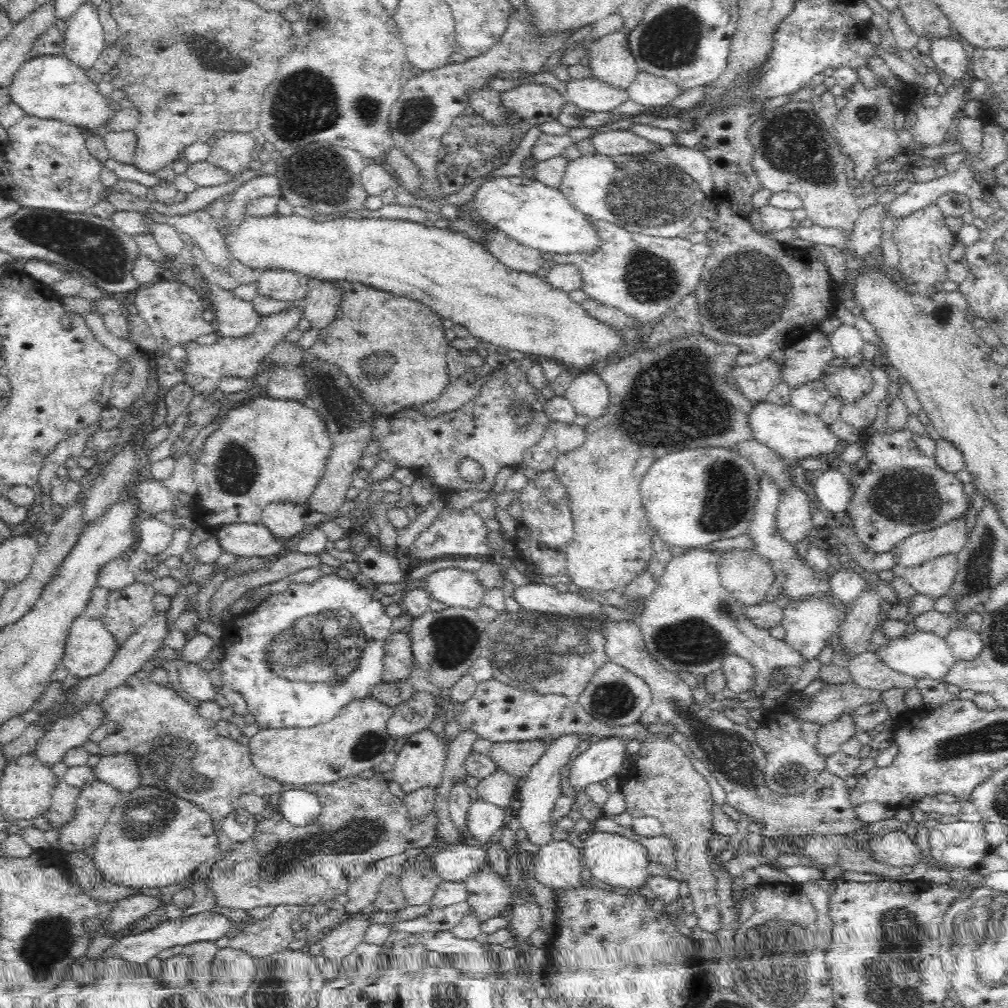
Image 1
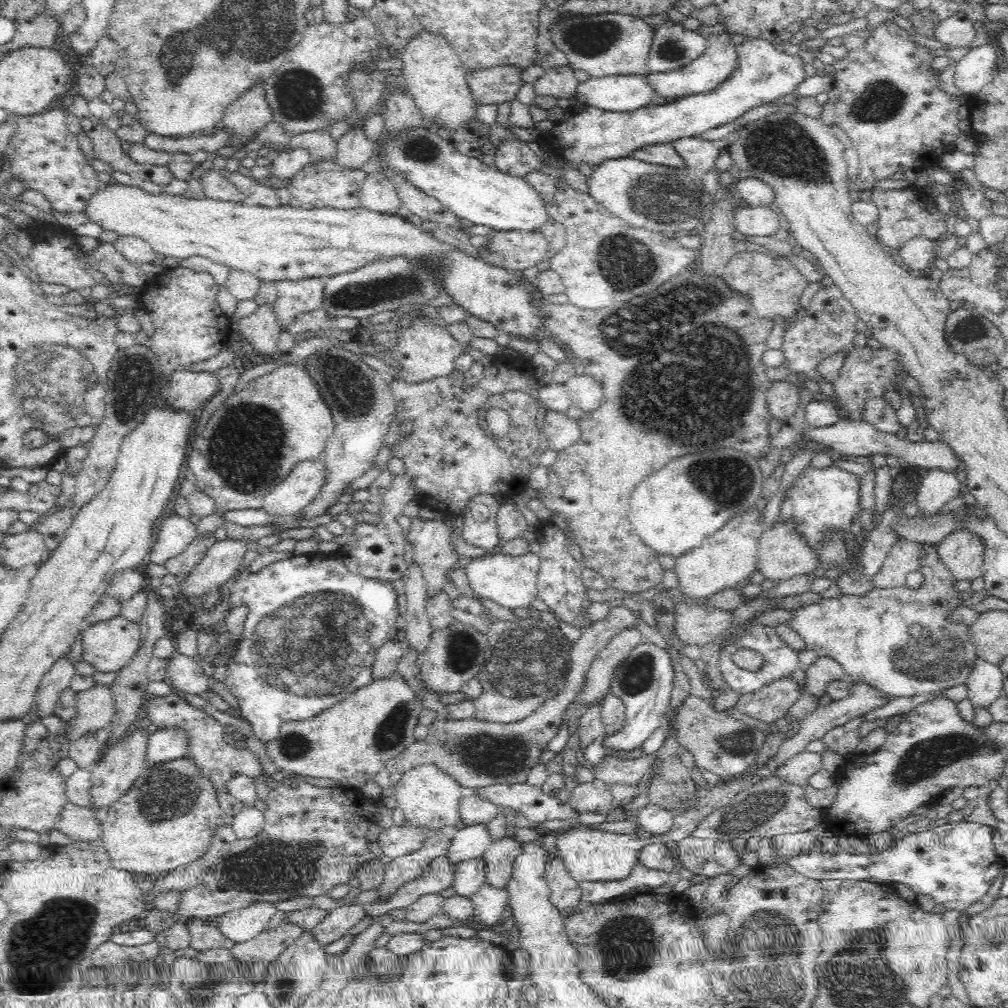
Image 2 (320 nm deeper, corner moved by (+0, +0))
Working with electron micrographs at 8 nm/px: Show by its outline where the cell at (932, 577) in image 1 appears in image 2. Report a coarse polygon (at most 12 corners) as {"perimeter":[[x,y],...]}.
{"perimeter":[[962,528],[937,546],[957,580],[982,576],[984,541]]}

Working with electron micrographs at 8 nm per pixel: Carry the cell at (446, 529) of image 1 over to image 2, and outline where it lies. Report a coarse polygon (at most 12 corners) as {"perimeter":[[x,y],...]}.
{"perimeter":[[498,497],[466,514],[465,542],[488,553],[502,544],[496,523]]}

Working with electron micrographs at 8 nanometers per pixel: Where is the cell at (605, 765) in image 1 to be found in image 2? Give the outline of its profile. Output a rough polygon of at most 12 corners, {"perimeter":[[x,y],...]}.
{"perimeter":[[640,643],[609,692],[625,725],[604,748],[634,750],[671,706],[672,655]]}

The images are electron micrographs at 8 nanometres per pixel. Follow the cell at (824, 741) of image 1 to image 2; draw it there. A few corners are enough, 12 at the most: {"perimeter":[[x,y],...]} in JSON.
{"perimeter":[[804,750],[773,776],[804,788],[822,768],[820,755]]}

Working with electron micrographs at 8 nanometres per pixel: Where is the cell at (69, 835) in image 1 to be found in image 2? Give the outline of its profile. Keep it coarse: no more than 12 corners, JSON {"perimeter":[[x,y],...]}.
{"perimeter":[[134,728],[90,768],[93,806],[110,806],[146,768]]}

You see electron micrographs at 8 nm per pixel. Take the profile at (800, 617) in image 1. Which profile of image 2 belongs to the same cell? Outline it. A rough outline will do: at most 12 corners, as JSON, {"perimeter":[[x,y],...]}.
{"perimeter":[[924,549],[918,588],[799,606],[789,624],[894,698],[965,684],[971,593]]}

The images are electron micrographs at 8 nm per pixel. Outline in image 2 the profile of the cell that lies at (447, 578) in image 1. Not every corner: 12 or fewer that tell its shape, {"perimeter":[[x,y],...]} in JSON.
{"perimeter":[[491,551],[464,562],[478,596],[504,608],[538,598],[540,557]]}

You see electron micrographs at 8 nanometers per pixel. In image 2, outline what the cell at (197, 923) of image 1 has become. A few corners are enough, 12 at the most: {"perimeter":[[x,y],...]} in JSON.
{"perimeter":[[256,902],[220,916],[228,940],[248,942],[265,930],[275,904]]}

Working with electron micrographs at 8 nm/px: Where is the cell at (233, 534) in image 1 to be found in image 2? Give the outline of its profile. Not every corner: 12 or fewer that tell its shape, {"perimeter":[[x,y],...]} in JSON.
{"perimeter":[[339,346],[304,369],[335,423],[307,521],[370,470],[398,407],[389,379]]}

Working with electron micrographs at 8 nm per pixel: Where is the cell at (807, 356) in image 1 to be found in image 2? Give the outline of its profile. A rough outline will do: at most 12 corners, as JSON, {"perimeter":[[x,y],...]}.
{"perimeter":[[774,381],[767,392],[771,420],[785,423],[798,410],[795,384]]}

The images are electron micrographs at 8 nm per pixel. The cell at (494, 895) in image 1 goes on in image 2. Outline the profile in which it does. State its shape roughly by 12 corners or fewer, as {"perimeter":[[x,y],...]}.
{"perimeter":[[494,841],[482,857],[486,882],[505,890],[523,844]]}

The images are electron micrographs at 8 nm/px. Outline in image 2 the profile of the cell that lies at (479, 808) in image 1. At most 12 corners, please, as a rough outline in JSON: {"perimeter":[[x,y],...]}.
{"perimeter":[[485,823],[459,826],[447,854],[453,865],[482,858],[493,842]]}

